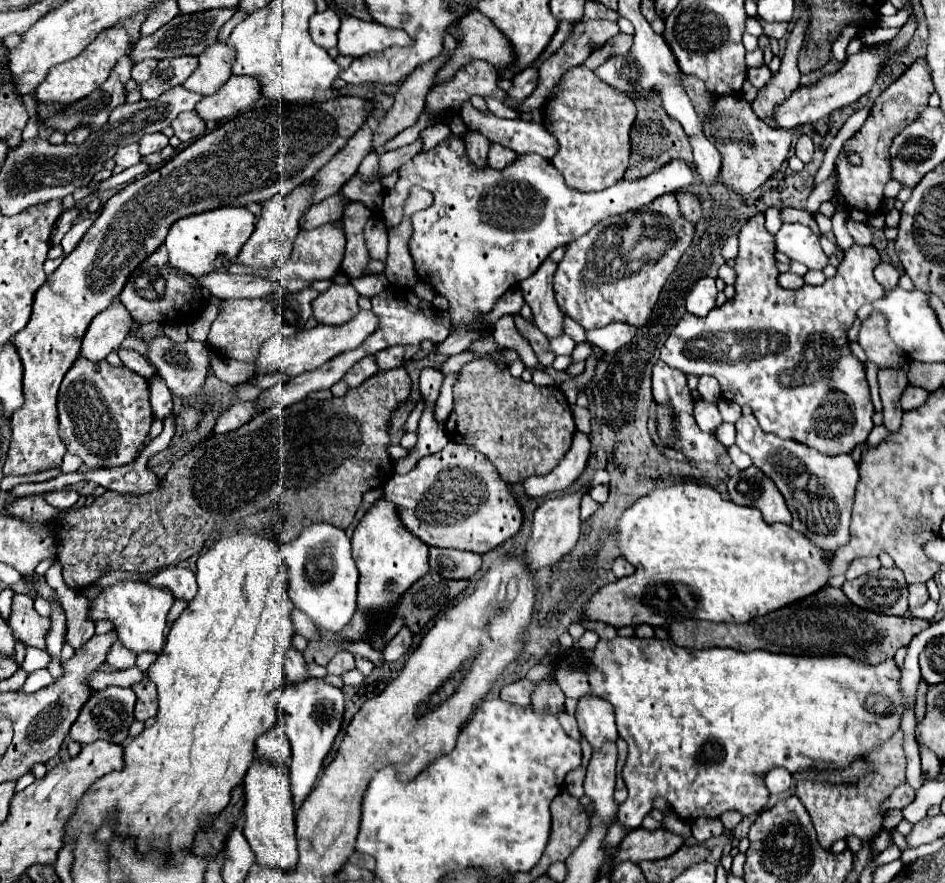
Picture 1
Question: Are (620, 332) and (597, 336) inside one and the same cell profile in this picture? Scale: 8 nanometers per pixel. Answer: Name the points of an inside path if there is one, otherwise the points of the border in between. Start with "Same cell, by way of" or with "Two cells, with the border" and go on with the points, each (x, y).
Same cell, by way of (608, 336)

